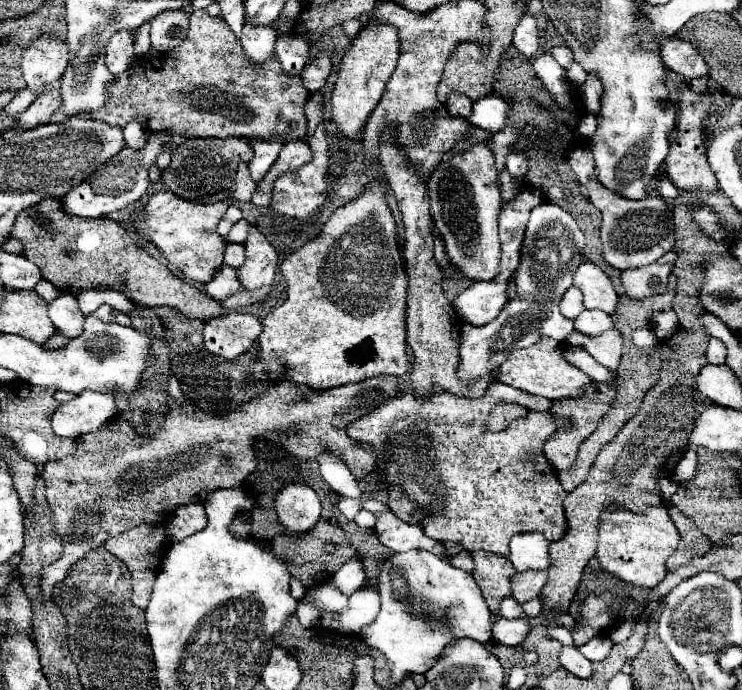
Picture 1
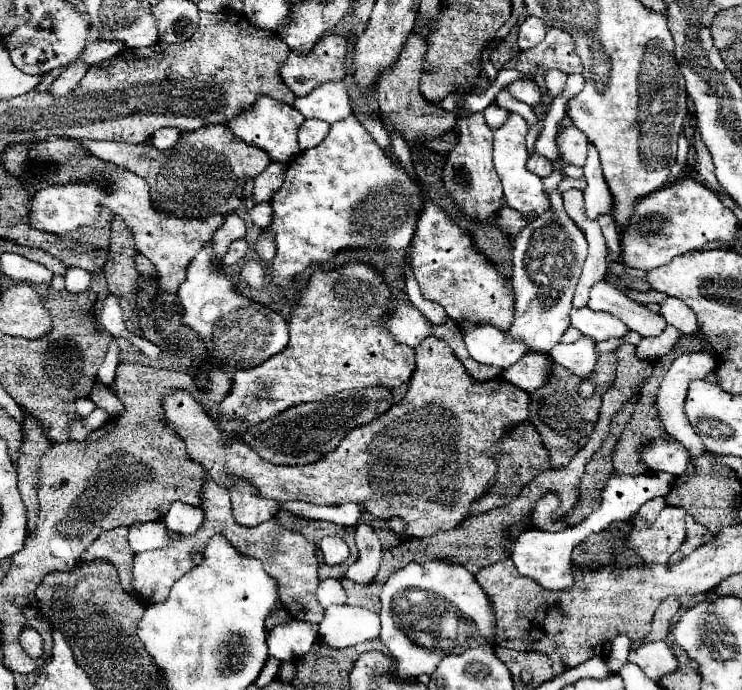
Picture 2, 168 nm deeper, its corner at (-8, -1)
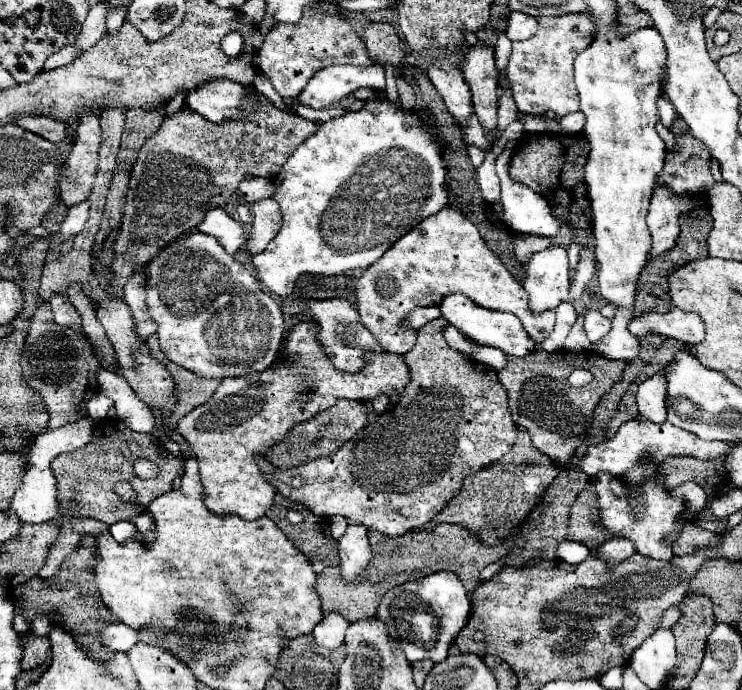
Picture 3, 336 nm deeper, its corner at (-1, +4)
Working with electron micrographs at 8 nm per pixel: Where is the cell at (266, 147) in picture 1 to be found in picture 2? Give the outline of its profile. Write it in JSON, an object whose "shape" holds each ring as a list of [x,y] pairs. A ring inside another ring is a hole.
{"shape":[[[261,95],[253,105],[251,109],[247,111],[241,111],[241,115],[233,117],[231,121],[227,121],[227,127],[243,141],[247,141],[249,145],[257,145],[261,147],[263,151],[267,151],[271,155],[273,161],[291,161],[295,159],[295,155],[301,153],[299,149],[299,143],[297,143],[297,129],[299,125],[305,121],[305,117],[291,105],[287,103],[281,103],[281,101],[275,101],[267,95]]]}

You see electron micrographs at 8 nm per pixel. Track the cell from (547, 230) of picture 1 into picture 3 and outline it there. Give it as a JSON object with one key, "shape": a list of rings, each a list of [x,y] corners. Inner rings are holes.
{"shape":[[[546,246],[546,250],[532,254],[522,268],[522,284],[528,294],[528,310],[532,310],[532,314],[554,310],[560,302],[568,300],[570,268],[566,248]]]}

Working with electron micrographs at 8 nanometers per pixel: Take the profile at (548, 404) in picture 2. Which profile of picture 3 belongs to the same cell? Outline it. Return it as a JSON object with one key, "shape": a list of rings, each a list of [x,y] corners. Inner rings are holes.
{"shape":[[[532,350],[522,358],[508,356],[508,364],[502,372],[498,372],[498,378],[508,390],[512,420],[528,430],[532,444],[540,452],[544,452],[556,464],[566,464],[588,436],[596,404],[600,402],[602,394],[606,394],[622,378],[624,366],[624,360],[610,360],[596,352],[580,352],[572,356],[566,350],[556,354]],[[576,368],[590,370],[594,380],[584,388],[568,386],[568,376]]]}

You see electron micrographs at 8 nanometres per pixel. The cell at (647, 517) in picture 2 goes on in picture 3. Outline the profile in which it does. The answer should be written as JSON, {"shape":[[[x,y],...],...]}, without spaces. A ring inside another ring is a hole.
{"shape":[[[612,538],[602,546],[598,546],[596,552],[598,552],[598,558],[608,560],[610,564],[616,564],[630,558],[636,552],[636,548],[632,548],[632,542],[628,542],[626,538]]]}

